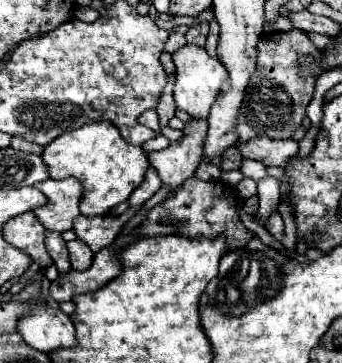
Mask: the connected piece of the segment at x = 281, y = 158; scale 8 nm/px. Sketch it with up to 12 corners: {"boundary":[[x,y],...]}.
{"boundary":[[292,139],[236,143],[246,159],[284,167],[298,155]]}

